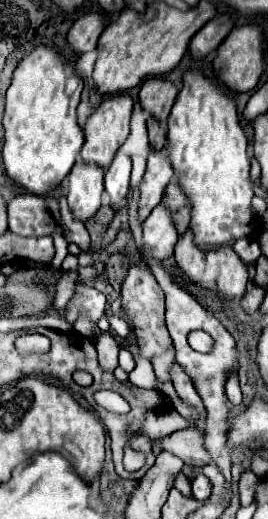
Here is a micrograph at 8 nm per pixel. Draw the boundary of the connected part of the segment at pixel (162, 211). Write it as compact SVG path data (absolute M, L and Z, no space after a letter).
M160 203L152 209L150 217L144 221L144 245L140 249L162 261L174 253L176 241L178 233L172 213L164 203Z

